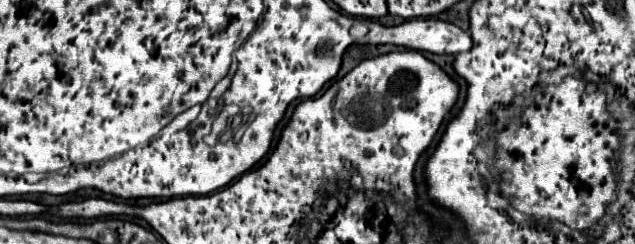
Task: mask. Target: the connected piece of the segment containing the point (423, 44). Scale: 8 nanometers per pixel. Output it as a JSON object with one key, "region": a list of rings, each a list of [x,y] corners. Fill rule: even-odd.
{"region":[[[434,18],[406,20],[398,26],[382,26],[378,22],[370,22],[370,32],[360,42],[362,44],[394,44],[394,46],[416,50],[416,52],[432,52],[432,54],[460,54],[472,48],[472,38],[468,32],[460,30],[454,24],[434,20]]]}

